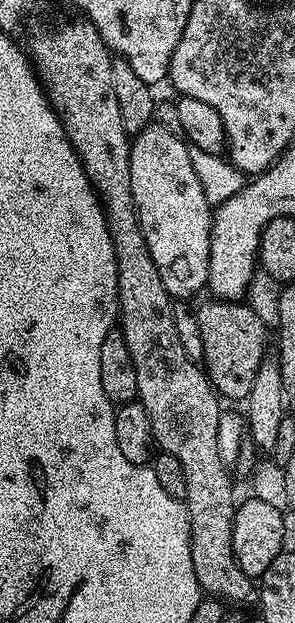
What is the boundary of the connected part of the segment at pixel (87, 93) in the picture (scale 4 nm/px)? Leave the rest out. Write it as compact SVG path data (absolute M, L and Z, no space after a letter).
M86 19L67 21L56 27L52 33L41 35L31 43L29 50L33 68L55 110L63 122L75 154L83 170L87 172L87 180L95 190L107 218L107 229L111 232L111 242L115 248L117 259L117 279L119 280L119 316L118 328L129 347L129 355L133 359L133 367L137 371L138 401L149 411L151 436L154 444L169 455L177 455L181 459L181 467L185 467L185 491L187 492L187 518L191 521L191 554L193 555L193 575L197 575L200 590L208 598L218 598L228 606L243 605L253 597L253 581L241 571L237 559L233 555L233 519L237 508L237 496L231 486L232 474L229 465L223 462L219 454L219 404L221 398L211 386L210 379L201 368L200 362L189 359L185 355L185 347L181 347L181 339L177 335L175 322L176 306L165 291L165 283L161 283L161 275L157 272L157 263L153 263L153 255L149 255L149 247L145 243L145 235L141 235L139 216L133 203L131 176L129 175L129 159L131 158L131 141L125 131L125 123L121 123L121 107L117 107L117 95L113 95L113 54L101 39L97 27L93 27Z

